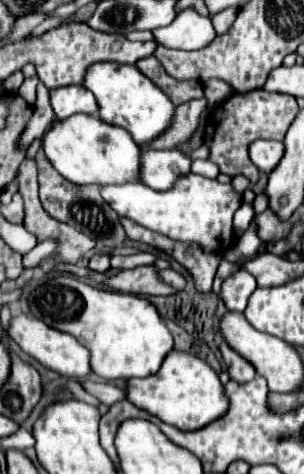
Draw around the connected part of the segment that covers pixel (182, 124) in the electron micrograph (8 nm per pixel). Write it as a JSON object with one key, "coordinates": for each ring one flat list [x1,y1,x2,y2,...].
{"coordinates":[[191,100,185,102,181,106,177,106,175,114,173,114,173,124,171,128,167,128,161,136,157,136,155,140,151,140,149,144,143,144,143,150,171,150,177,144,185,142,197,128,199,122,199,114,201,110,207,106,207,100]]}

